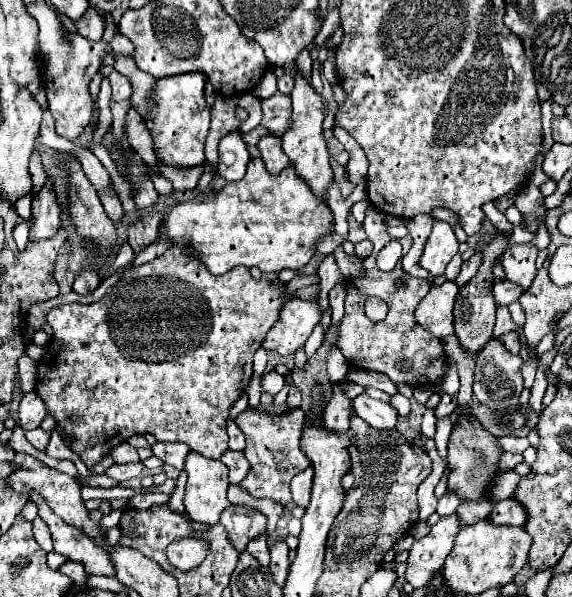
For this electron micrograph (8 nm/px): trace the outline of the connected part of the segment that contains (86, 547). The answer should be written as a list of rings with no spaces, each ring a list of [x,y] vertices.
[[[29,492],[29,500],[37,504],[39,518],[49,526],[49,530],[53,534],[55,552],[63,554],[69,560],[83,562],[87,574],[103,574],[103,576],[113,576],[115,574],[115,568],[109,560],[109,554],[103,548],[95,546],[95,542],[85,532],[65,524],[45,504],[45,500],[41,500],[41,496],[37,496],[37,492]]]

